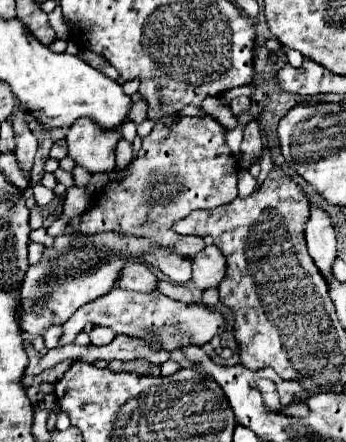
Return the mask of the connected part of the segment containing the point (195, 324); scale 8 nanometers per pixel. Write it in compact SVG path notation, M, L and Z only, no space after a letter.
M113 288L109 294L103 294L99 300L93 300L79 308L73 318L69 318L63 324L63 336L59 344L71 344L75 336L85 328L85 324L99 324L99 326L111 326L117 334L129 334L129 336L143 336L145 334L157 334L163 342L165 350L177 350L185 346L187 342L195 342L203 346L209 342L215 334L221 334L225 330L225 320L219 312L209 310L203 304L185 304L171 300L169 296L161 294L159 290L153 292L135 292Z

